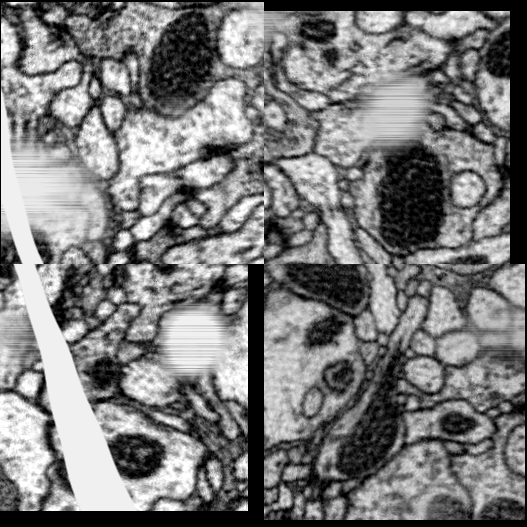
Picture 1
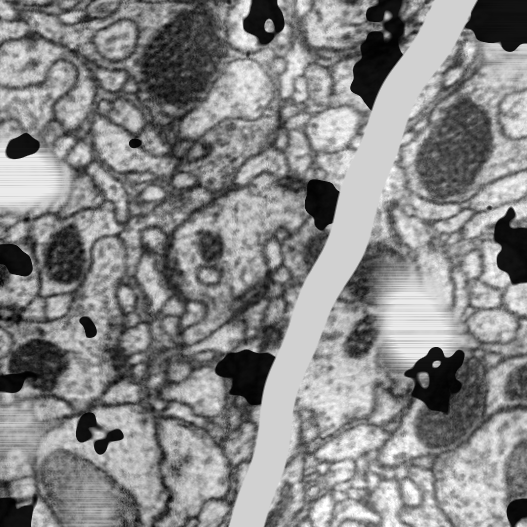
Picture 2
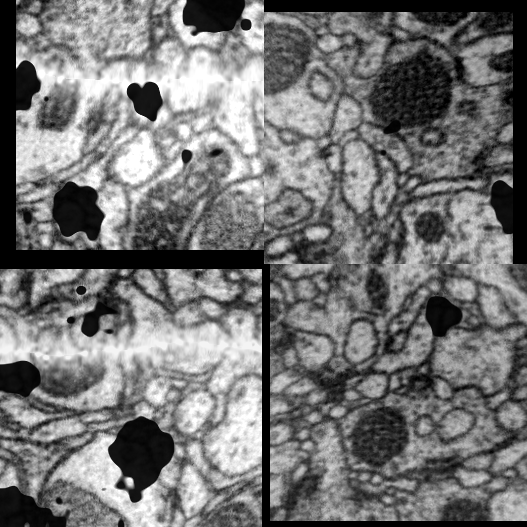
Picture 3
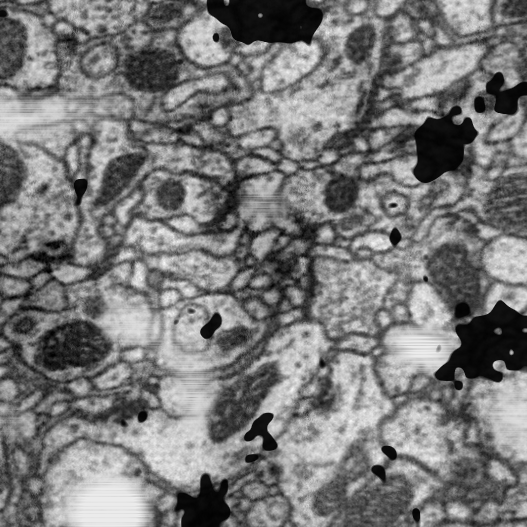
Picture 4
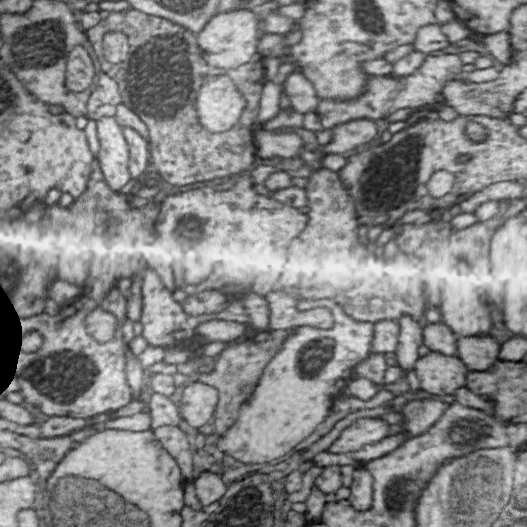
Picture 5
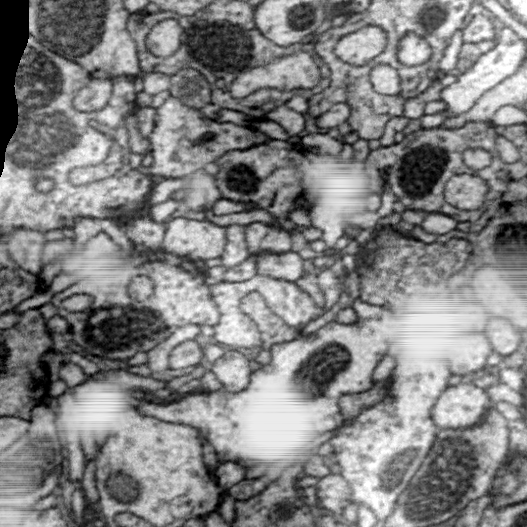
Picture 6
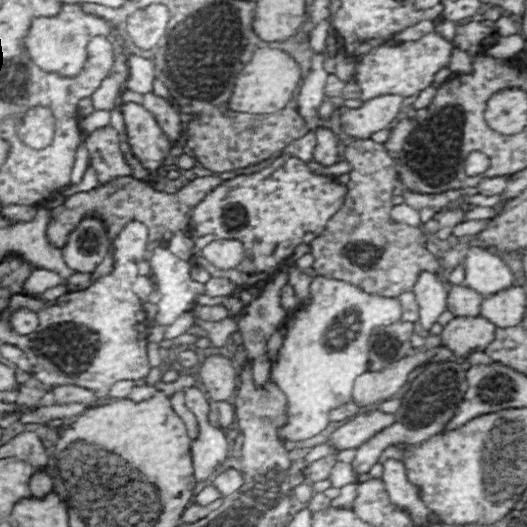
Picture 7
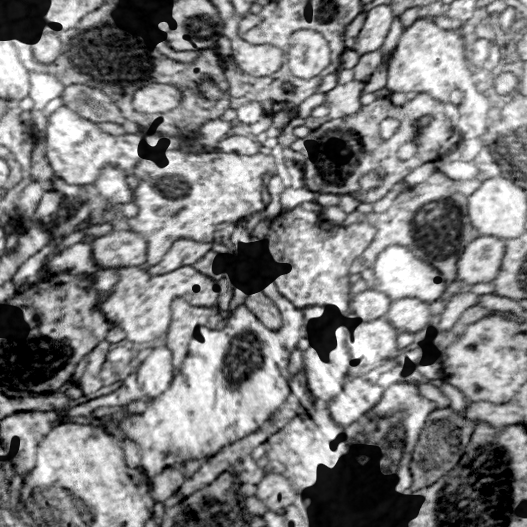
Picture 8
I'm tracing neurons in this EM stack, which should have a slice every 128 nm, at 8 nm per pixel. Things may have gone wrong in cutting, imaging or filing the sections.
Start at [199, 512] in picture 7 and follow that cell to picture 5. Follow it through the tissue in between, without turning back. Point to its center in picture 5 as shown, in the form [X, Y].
[191, 521]

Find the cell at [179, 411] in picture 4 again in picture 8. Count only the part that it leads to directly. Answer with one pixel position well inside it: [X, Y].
[156, 375]

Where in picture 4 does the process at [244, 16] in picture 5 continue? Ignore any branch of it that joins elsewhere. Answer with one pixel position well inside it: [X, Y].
[207, 41]

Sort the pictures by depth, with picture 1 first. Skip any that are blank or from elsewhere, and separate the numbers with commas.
1, 2, 7, 5, 3, 8, 6, 4

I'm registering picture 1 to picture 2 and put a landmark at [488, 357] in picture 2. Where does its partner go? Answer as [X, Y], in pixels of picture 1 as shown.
[410, 403]

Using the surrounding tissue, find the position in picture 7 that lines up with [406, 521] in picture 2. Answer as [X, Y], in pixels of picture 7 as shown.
[387, 512]

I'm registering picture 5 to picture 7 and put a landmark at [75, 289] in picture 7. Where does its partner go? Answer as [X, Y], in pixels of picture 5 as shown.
[61, 313]

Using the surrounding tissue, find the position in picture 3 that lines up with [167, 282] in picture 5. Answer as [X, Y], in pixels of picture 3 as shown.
[151, 293]

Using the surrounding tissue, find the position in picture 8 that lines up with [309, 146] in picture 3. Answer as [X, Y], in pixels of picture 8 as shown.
[9, 110]

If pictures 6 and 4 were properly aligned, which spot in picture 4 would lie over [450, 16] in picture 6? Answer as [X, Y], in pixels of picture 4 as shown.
[377, 29]

